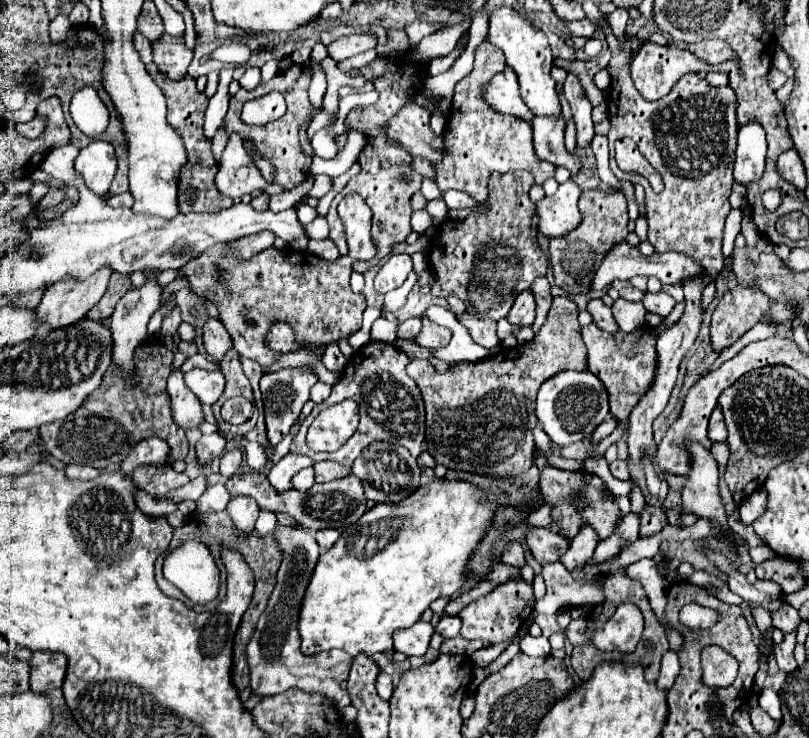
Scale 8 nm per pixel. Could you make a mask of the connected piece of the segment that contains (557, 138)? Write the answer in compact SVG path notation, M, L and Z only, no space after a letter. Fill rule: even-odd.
M534 117L532 129L534 129L534 151L540 159L550 161L554 165L564 165L570 169L570 173L576 173L580 169L580 159L576 159L564 147L564 121L562 119Z

